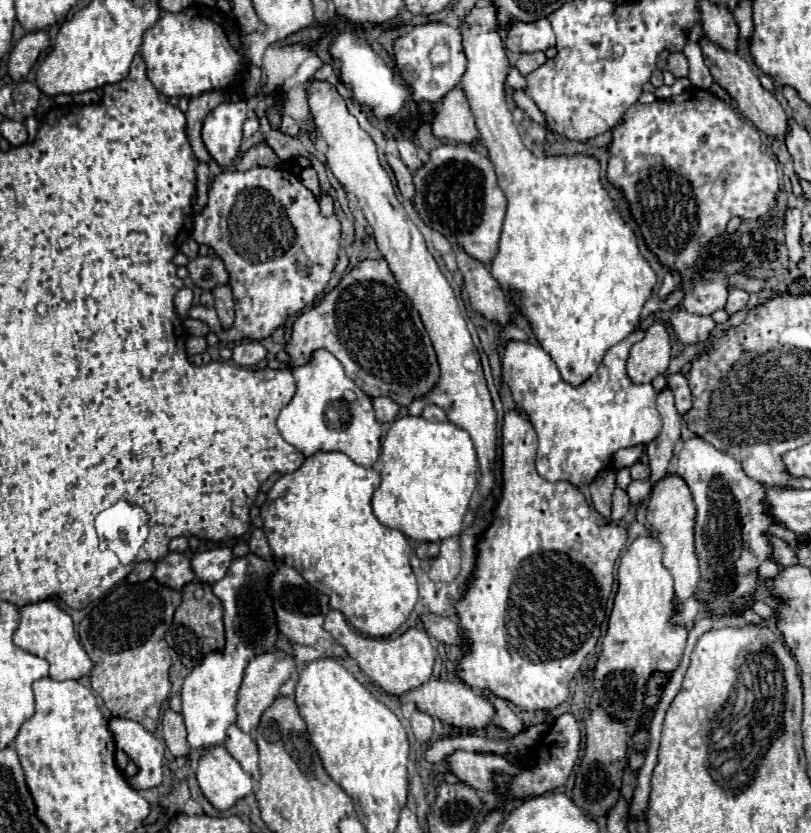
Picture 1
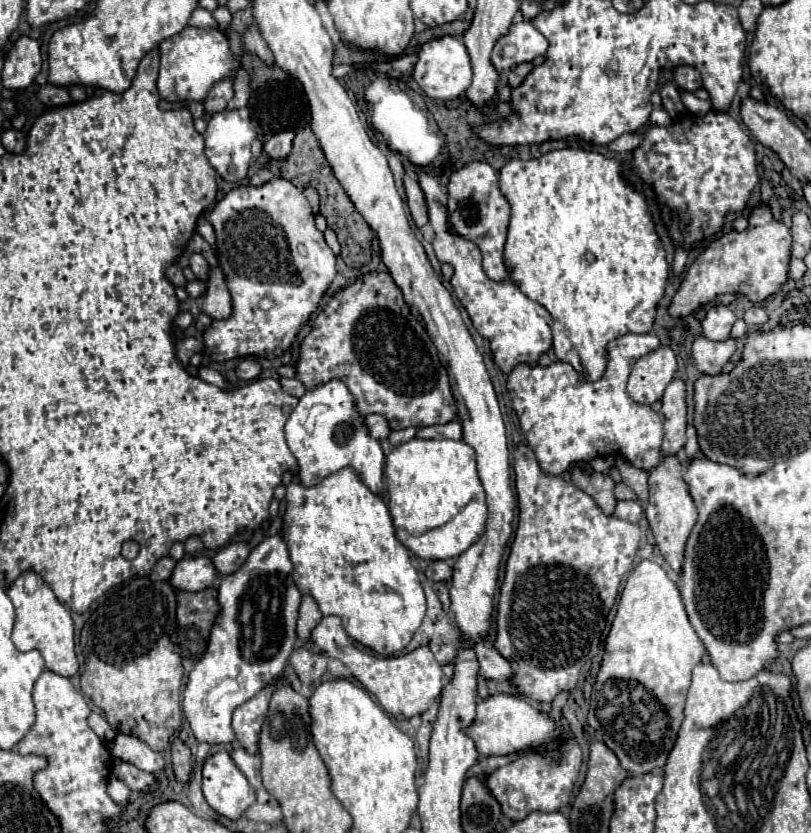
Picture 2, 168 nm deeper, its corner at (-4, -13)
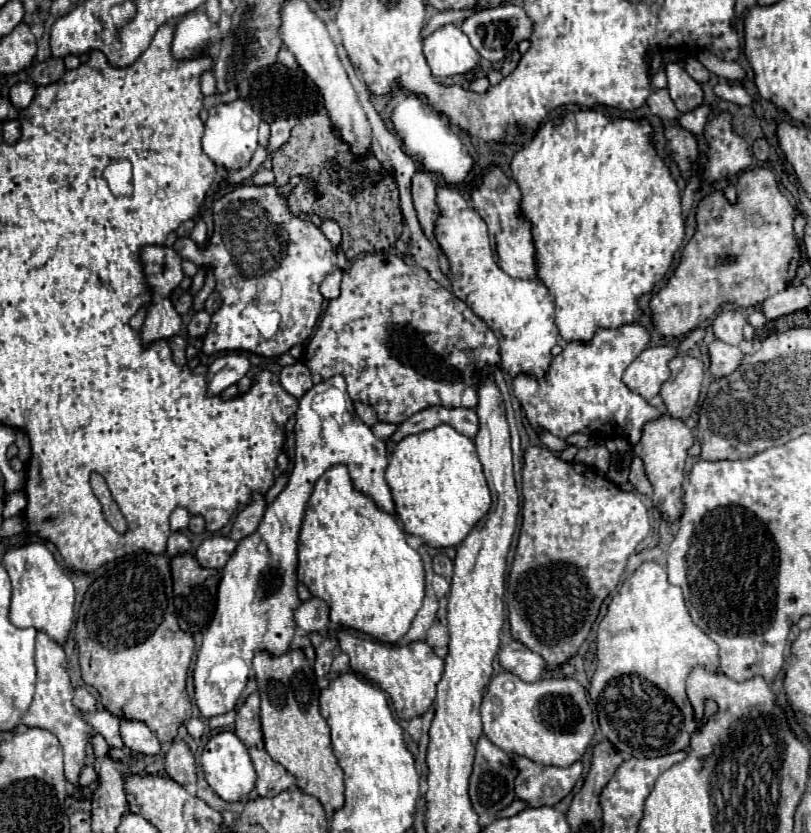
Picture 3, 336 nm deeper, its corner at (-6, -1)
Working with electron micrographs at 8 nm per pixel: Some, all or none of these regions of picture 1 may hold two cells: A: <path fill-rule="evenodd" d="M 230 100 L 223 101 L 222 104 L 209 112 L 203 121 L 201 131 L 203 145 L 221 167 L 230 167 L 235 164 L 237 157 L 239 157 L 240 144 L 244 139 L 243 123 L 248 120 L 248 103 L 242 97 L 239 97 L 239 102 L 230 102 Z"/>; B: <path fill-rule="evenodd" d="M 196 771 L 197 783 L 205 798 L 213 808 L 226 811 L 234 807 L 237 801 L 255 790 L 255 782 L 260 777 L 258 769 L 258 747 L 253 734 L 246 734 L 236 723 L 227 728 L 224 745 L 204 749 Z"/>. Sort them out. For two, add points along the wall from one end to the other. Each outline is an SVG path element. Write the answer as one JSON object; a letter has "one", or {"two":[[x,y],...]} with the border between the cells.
{"A":"one","B":{"two":[[224,745],[228,753],[255,781]]}}

